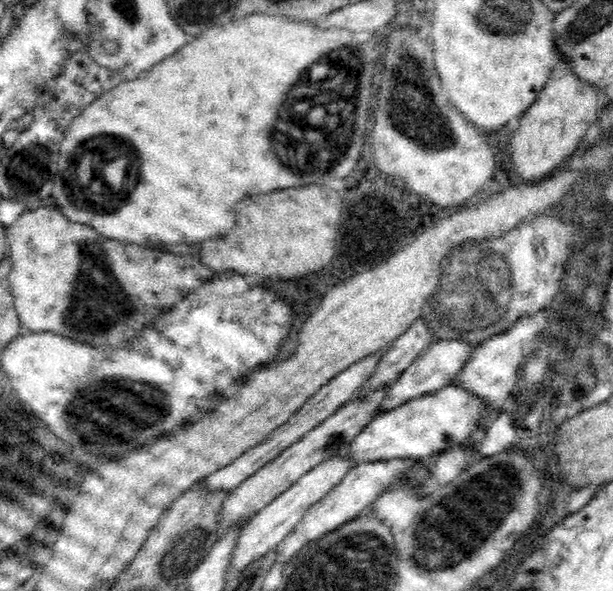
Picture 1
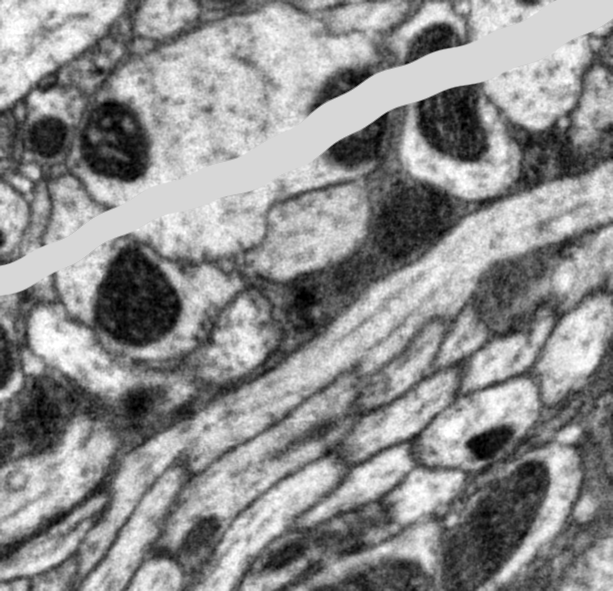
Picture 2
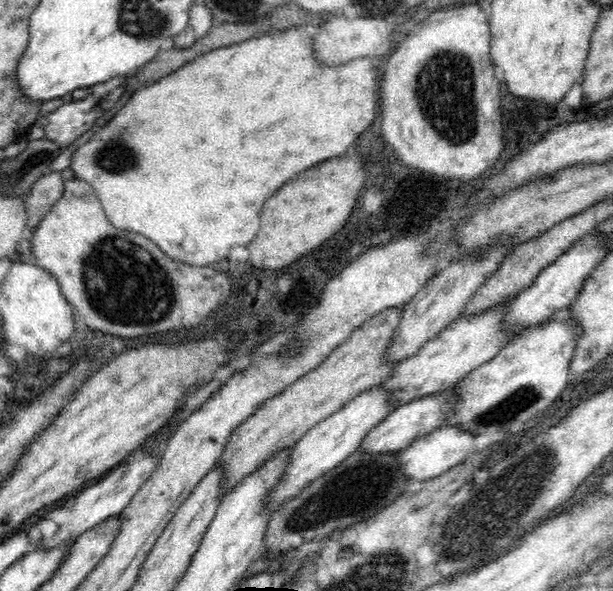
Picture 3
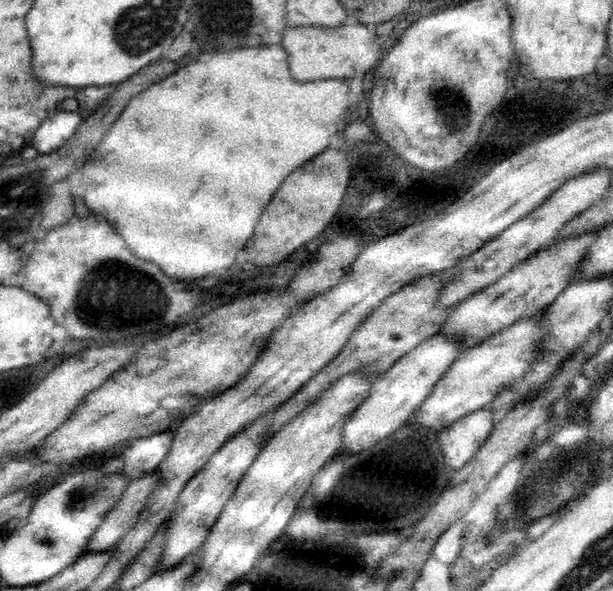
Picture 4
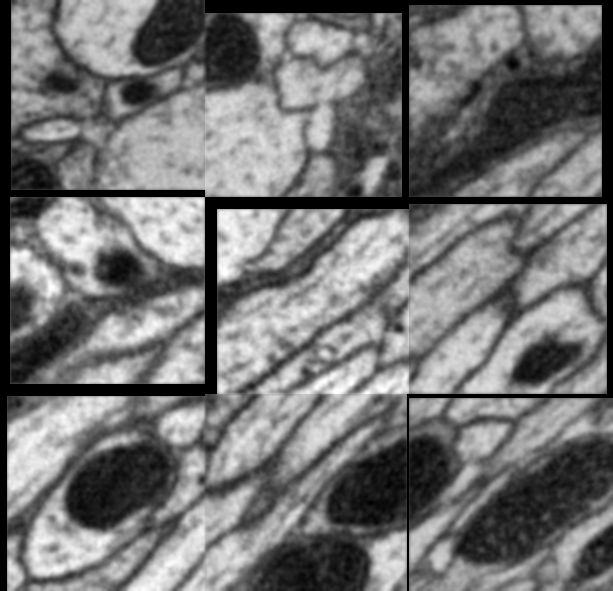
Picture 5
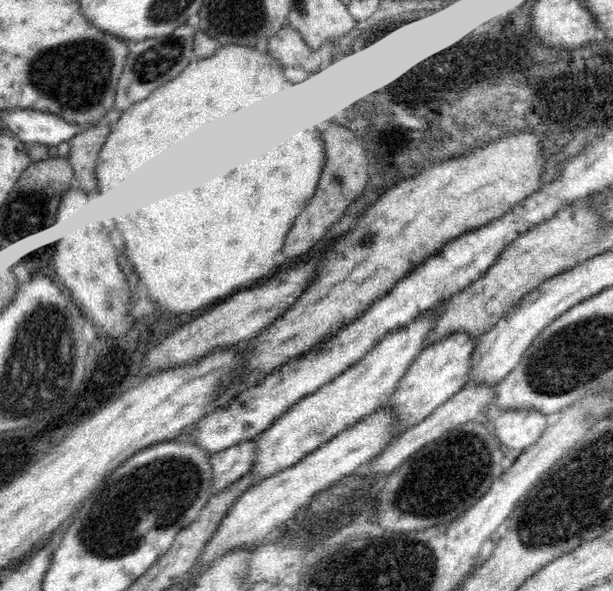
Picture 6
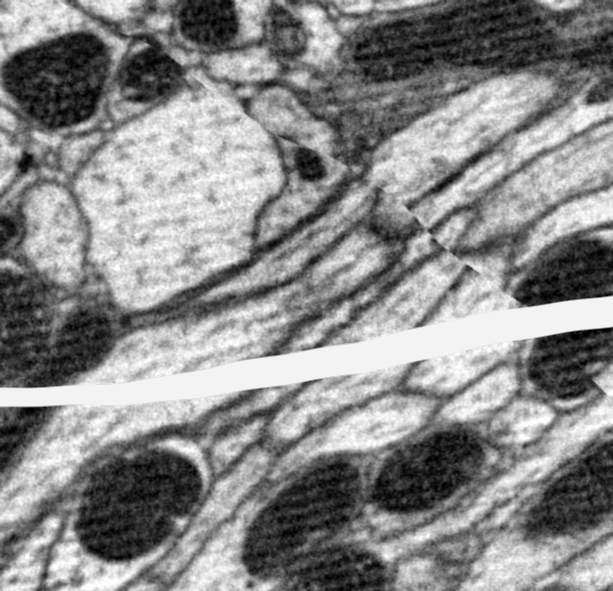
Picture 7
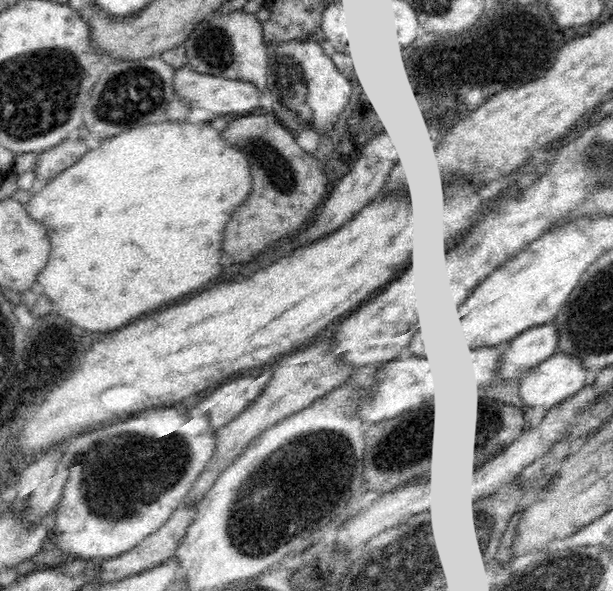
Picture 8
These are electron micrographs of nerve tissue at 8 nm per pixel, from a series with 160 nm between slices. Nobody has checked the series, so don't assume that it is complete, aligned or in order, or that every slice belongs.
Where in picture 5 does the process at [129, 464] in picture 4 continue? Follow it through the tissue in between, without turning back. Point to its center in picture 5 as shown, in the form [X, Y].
[182, 426]

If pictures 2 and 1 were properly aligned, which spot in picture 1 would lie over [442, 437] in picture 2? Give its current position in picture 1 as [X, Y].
[414, 416]

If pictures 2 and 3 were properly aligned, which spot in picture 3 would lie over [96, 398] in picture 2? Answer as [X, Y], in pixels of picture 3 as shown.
[102, 380]

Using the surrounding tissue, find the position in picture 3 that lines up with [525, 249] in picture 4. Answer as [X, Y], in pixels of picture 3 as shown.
[518, 249]

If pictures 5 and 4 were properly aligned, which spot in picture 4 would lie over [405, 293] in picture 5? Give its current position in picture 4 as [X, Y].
[387, 280]

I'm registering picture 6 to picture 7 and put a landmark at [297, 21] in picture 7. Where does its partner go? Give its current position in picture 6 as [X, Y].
[315, 17]

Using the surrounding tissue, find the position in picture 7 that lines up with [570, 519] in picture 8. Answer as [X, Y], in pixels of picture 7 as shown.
[560, 543]

